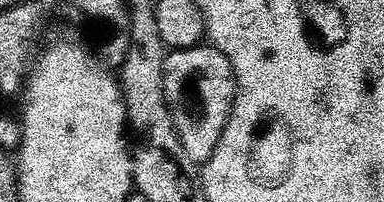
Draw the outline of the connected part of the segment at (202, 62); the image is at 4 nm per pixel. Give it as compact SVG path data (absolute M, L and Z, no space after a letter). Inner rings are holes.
M200 46L197 48L181 48L172 51L167 57L163 67L163 89L165 90L165 102L171 111L173 126L181 138L181 146L185 154L196 165L202 166L211 159L217 150L217 142L221 142L221 134L231 117L231 111L235 105L235 71L233 66L214 46Z

